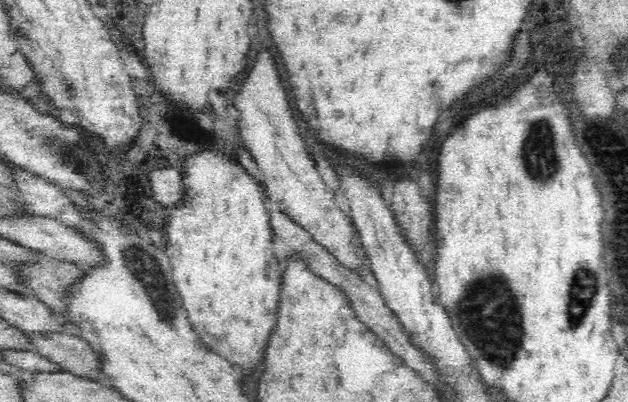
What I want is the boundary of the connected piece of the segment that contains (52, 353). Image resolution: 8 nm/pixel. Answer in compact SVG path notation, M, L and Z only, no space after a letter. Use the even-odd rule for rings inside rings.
M63 329L57 331L31 331L25 333L29 349L35 350L49 361L57 364L63 372L95 379L99 373L97 354L91 346L74 333Z

